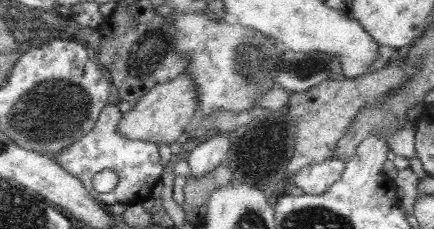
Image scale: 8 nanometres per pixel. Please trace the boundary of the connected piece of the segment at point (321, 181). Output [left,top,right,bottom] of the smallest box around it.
[293,159,343,196]

